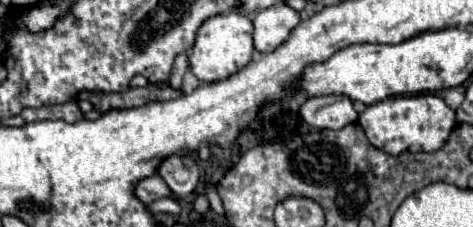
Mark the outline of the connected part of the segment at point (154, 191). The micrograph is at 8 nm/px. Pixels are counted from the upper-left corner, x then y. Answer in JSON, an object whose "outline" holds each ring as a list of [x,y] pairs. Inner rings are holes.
{"outline":[[[149,176],[149,178],[143,178],[141,182],[135,184],[133,188],[135,196],[143,202],[143,204],[149,204],[161,196],[171,196],[171,190],[169,186],[159,178],[159,176]]]}

